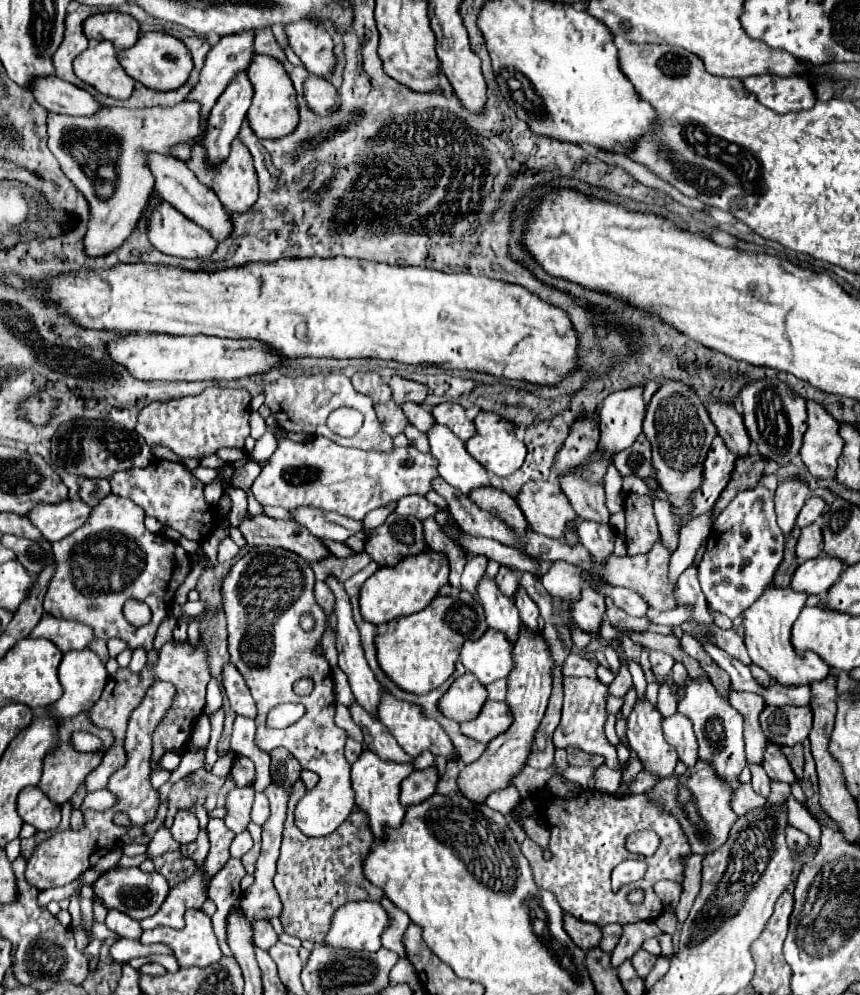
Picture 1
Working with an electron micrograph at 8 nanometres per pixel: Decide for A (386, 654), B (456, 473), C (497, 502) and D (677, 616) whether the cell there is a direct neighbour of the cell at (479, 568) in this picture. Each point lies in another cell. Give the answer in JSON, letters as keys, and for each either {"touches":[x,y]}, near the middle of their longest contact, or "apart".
{"A":{"touches":[469,591]},"B":"apart","C":"apart","D":"apart"}

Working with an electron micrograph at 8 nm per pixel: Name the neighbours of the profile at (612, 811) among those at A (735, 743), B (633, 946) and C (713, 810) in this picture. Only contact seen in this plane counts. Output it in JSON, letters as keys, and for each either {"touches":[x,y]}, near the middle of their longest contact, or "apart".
{"A":"apart","B":{"touches":[638,921]},"C":{"touches":[676,818]}}

